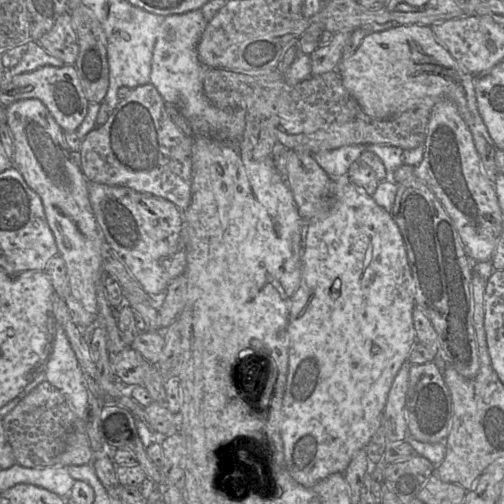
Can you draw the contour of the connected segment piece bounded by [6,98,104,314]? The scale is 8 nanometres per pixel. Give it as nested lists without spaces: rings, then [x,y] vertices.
[[[21,99],[6,108],[15,143],[13,166],[42,199],[48,224],[64,259],[71,296],[90,314],[97,314],[96,287],[102,270],[103,234],[89,199],[89,182],[64,140],[64,131],[39,99]]]

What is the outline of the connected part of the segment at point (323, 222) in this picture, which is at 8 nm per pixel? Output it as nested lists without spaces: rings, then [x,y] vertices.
[[[346,177],[333,181],[330,209],[322,217],[314,218],[306,224],[301,257],[301,280],[291,298],[287,325],[289,364],[283,397],[281,437],[287,469],[292,477],[304,486],[311,486],[330,474],[344,472],[354,454],[367,446],[382,421],[384,405],[392,382],[401,366],[408,362],[409,354],[417,343],[412,315],[415,308],[414,283],[399,227],[389,212],[377,205],[371,196],[360,191]]]

